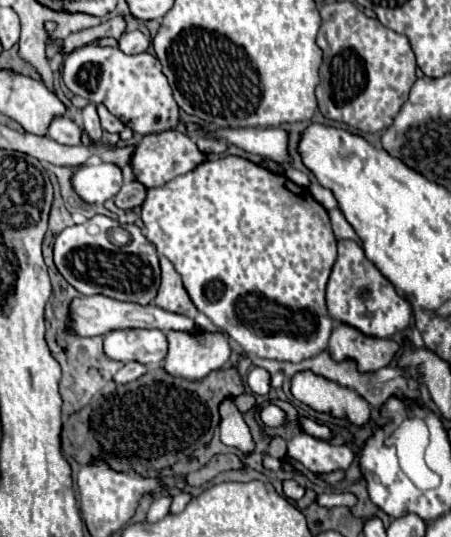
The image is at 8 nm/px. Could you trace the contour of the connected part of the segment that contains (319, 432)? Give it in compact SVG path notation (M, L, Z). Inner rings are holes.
M299 415L299 429L301 429L303 433L319 439L319 441L331 441L331 439L335 437L335 433L333 433L333 429L331 429L329 425L319 423L319 421L315 421L315 419L309 419L309 417L305 417L305 415Z

